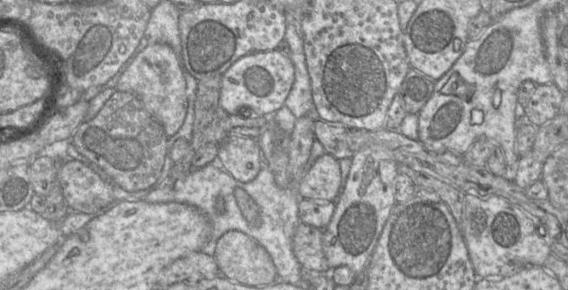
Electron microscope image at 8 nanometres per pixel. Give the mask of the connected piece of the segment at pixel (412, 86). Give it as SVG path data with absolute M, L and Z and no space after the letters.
M420 70L408 71L398 93L408 114L418 114L424 107L433 94L435 81Z

